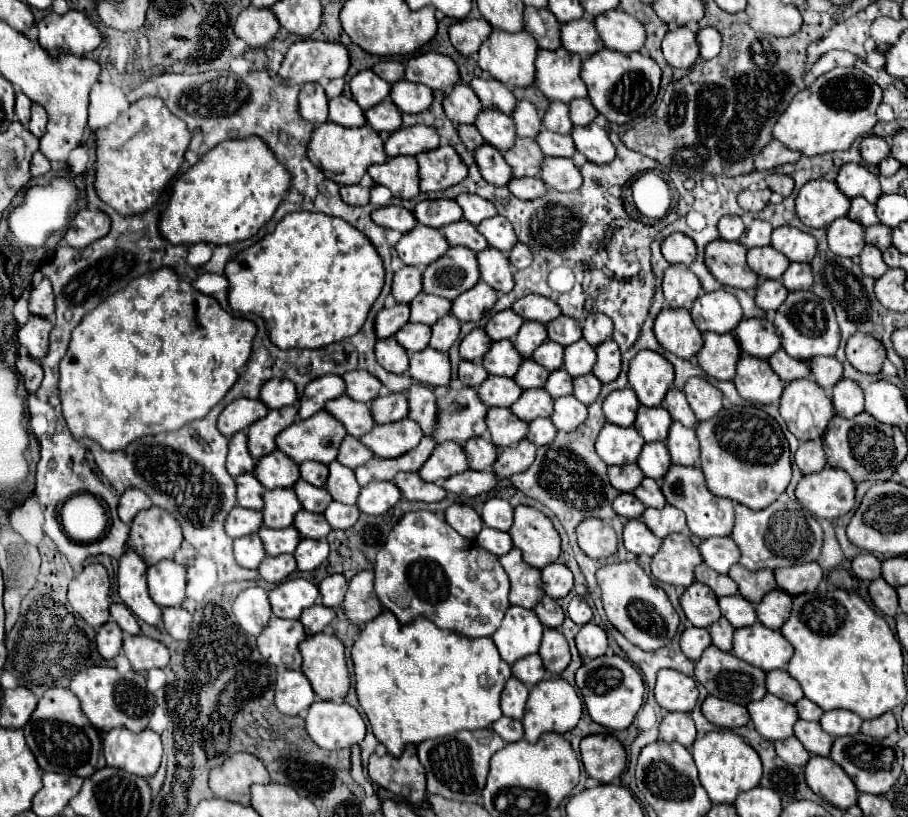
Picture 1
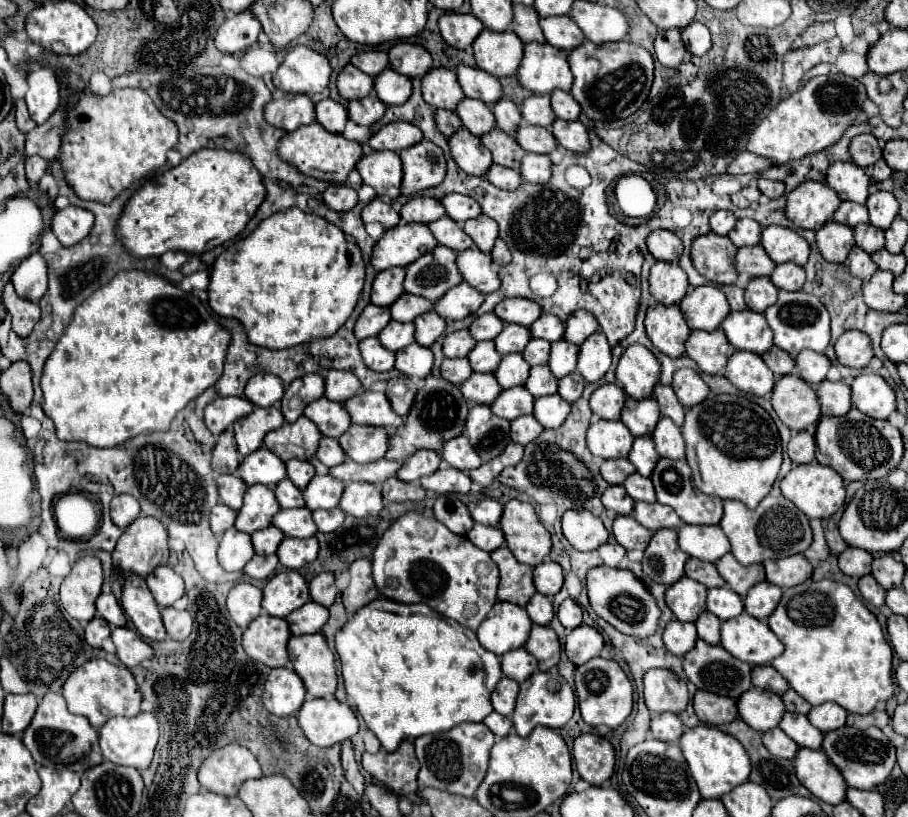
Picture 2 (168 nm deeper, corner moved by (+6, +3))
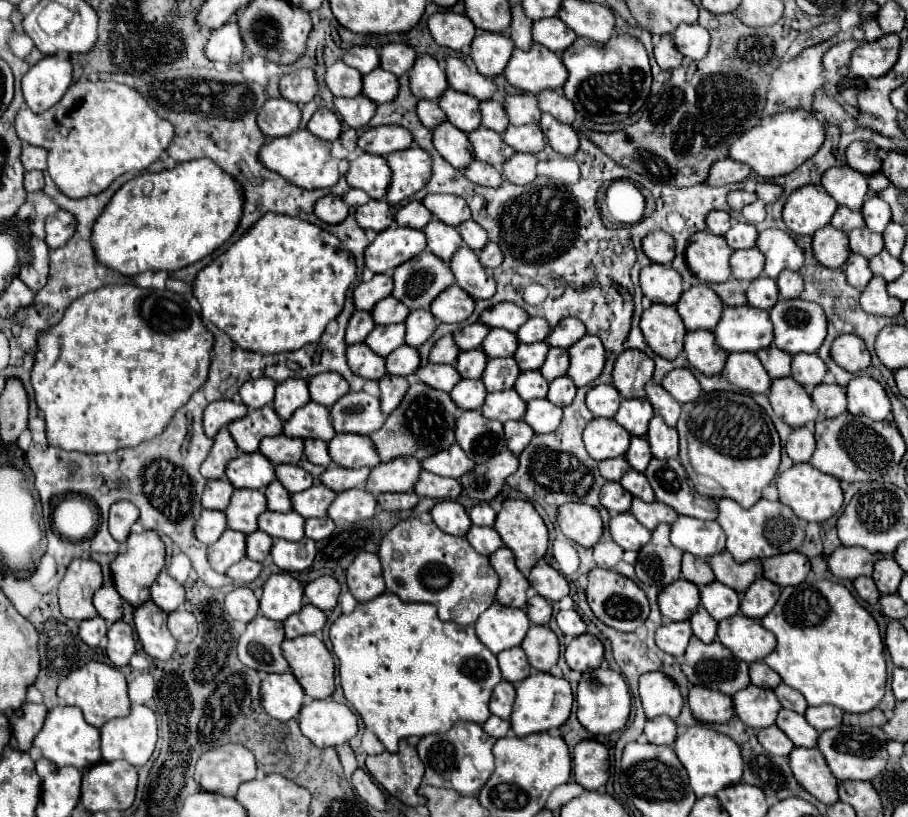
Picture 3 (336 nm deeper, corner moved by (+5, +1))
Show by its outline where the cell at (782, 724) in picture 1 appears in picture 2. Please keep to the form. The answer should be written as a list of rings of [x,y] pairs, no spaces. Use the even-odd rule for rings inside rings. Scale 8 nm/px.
[[[751,687],[747,693],[743,693],[737,699],[737,711],[739,711],[739,717],[749,727],[757,731],[767,731],[779,725],[785,713],[785,705],[779,695],[767,689]]]

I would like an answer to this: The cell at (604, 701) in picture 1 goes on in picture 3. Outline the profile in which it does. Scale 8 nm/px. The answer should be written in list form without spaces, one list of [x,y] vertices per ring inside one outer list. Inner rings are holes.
[[[598,667],[592,671],[582,673],[582,679],[578,683],[576,691],[576,703],[578,703],[578,721],[592,733],[592,735],[610,735],[618,729],[622,729],[628,723],[630,717],[630,689],[620,673],[616,673],[610,667]]]

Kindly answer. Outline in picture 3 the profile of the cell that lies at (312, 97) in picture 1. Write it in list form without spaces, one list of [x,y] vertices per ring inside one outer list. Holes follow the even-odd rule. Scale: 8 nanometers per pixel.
[[[268,99],[258,113],[258,127],[268,139],[284,137],[298,131],[302,111],[288,99]]]

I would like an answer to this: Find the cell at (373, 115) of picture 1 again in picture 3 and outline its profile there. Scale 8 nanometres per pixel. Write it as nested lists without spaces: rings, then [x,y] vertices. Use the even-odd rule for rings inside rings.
[[[358,95],[352,99],[338,97],[336,99],[336,111],[340,113],[342,121],[346,121],[352,129],[360,129],[368,125],[368,121],[376,115],[378,105],[372,103],[366,95]]]

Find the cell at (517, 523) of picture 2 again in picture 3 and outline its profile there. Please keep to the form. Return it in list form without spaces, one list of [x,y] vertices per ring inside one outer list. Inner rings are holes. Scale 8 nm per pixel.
[[[506,499],[504,505],[502,505],[502,511],[496,517],[494,529],[500,533],[506,547],[514,553],[516,565],[524,575],[528,575],[530,569],[538,563],[538,559],[542,559],[548,551],[548,529],[544,525],[544,519],[536,513],[536,509],[530,501]]]

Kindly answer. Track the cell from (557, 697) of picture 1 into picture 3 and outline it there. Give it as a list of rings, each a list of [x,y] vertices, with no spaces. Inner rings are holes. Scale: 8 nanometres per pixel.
[[[532,673],[528,679],[516,685],[516,703],[514,703],[514,711],[510,717],[512,731],[518,737],[526,737],[530,733],[540,733],[552,727],[560,727],[570,717],[572,703],[574,703],[574,695],[566,679],[554,677],[550,673]]]

